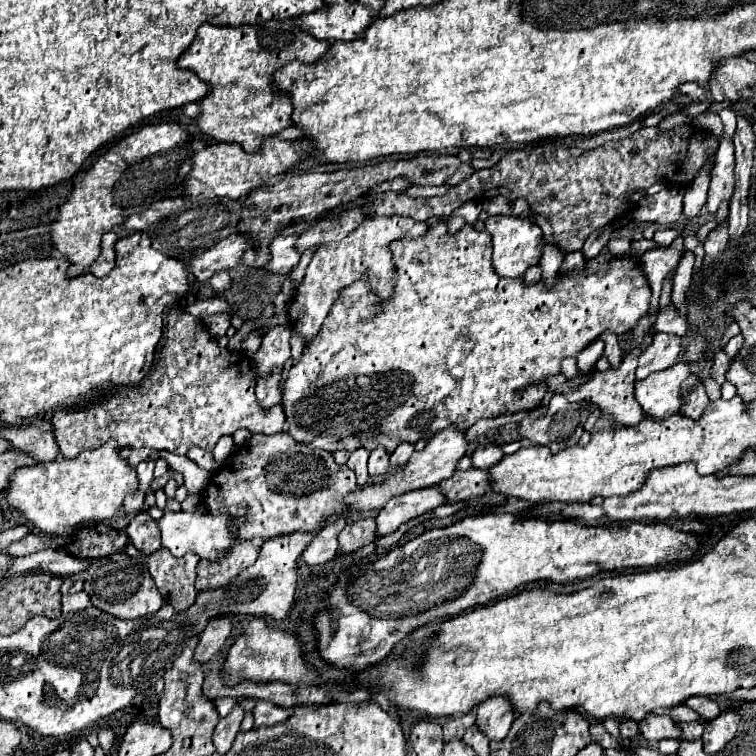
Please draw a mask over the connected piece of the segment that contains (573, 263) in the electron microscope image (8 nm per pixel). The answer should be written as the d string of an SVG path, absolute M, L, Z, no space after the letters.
M579 250L579 252L571 252L571 254L565 254L565 260L563 260L563 264L561 264L561 272L571 272L571 270L583 270L585 266L587 266L587 258L585 258L585 254Z

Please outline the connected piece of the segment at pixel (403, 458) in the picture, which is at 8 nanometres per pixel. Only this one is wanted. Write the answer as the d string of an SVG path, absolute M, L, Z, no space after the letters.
M401 444L401 446L391 454L389 462L391 462L393 468L401 468L401 466L405 466L405 464L409 462L411 454L413 454L413 444Z

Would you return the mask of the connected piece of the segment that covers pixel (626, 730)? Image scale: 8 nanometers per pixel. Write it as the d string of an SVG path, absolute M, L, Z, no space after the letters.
M621 720L621 738L635 738L639 736L639 722L637 720Z

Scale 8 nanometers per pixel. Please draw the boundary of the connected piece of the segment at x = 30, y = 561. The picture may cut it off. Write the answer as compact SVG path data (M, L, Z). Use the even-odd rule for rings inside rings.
M47 548L47 550L31 554L31 556L15 558L7 576L23 574L27 570L43 570L43 572L51 572L55 576L73 576L73 574L87 570L89 564L91 564L89 560L81 560L81 558L65 552L63 548L57 548L57 550Z

